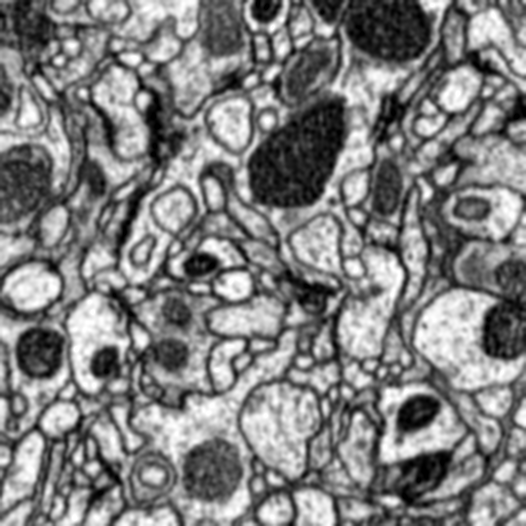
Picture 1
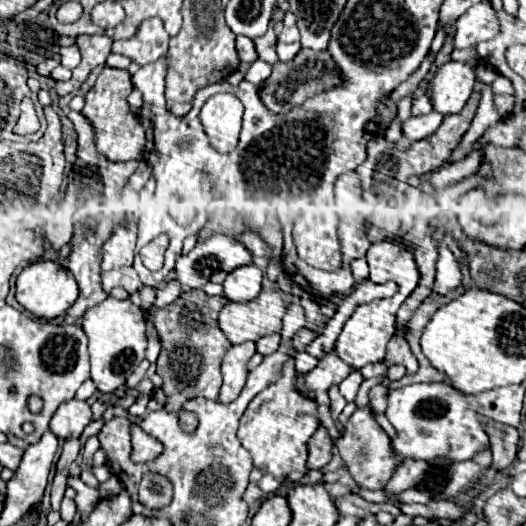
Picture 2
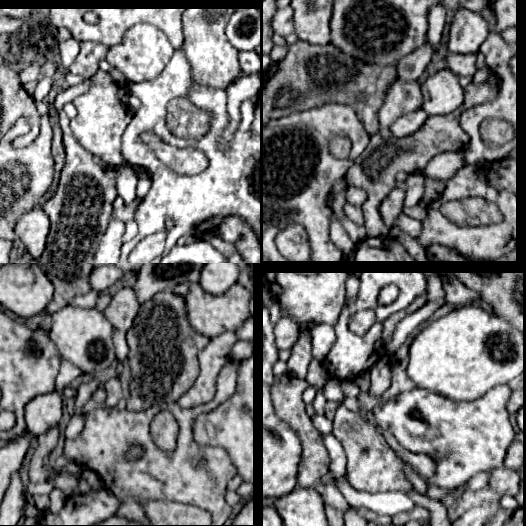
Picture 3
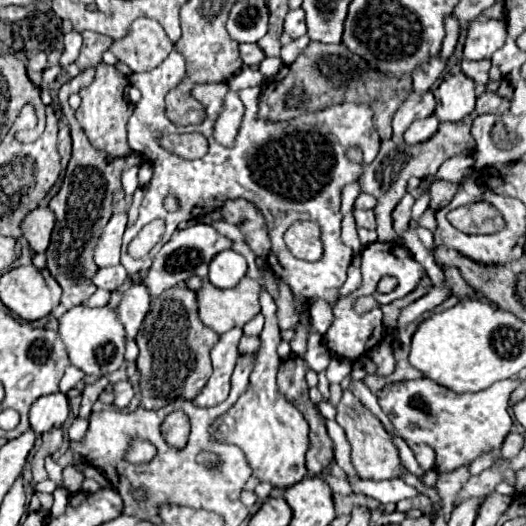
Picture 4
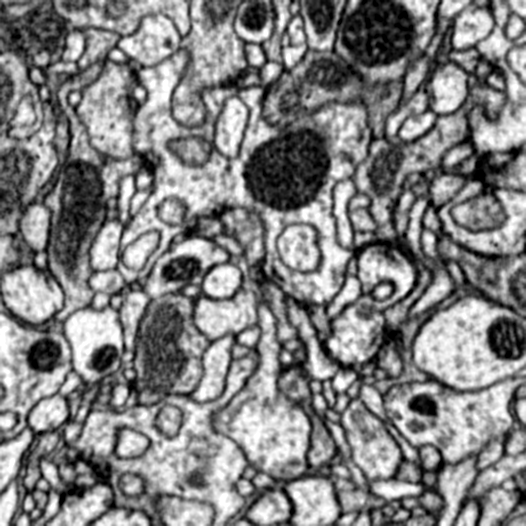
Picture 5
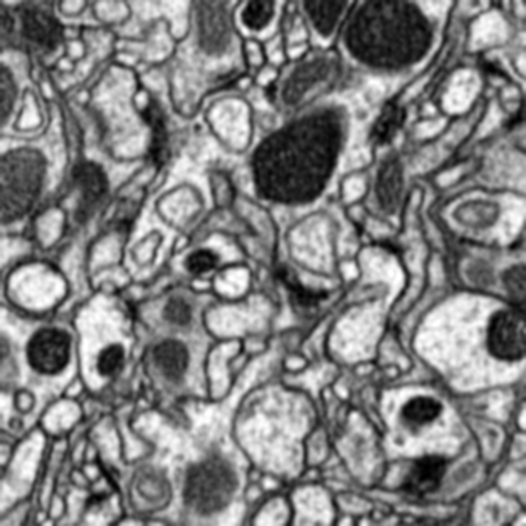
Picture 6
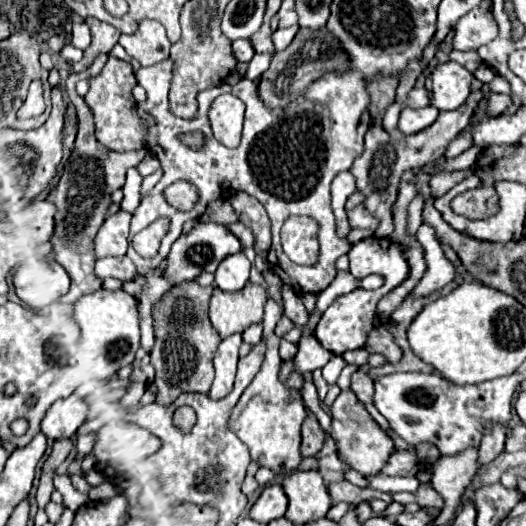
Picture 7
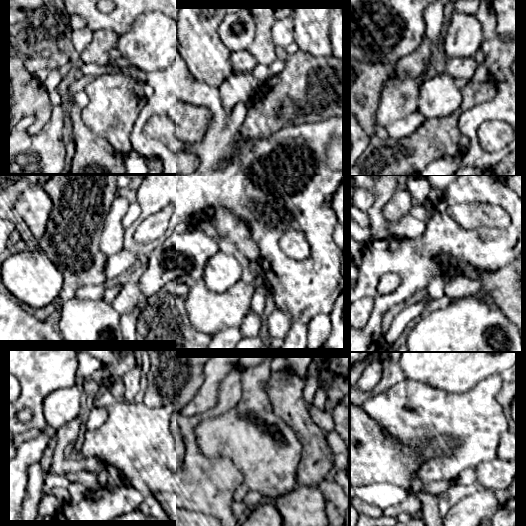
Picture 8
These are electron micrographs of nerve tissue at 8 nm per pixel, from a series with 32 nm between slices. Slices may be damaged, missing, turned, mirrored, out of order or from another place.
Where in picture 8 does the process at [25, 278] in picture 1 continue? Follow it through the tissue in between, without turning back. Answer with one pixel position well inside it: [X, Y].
[31, 277]

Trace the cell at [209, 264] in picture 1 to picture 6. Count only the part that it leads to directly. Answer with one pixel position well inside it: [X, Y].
[202, 260]

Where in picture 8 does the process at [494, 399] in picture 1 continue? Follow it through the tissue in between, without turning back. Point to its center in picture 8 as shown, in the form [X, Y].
[411, 410]

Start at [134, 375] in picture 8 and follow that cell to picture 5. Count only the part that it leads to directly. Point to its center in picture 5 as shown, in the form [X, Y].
[120, 393]

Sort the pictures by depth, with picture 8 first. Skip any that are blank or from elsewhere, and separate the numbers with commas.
8, 3, 4, 5, 7, 2, 6, 1

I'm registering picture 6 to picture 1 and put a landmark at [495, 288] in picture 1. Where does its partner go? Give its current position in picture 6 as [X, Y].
[500, 291]

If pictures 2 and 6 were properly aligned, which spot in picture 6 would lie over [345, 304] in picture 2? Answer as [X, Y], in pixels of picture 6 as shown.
[334, 306]

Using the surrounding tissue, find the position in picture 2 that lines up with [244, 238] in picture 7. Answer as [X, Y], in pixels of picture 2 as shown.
[251, 247]

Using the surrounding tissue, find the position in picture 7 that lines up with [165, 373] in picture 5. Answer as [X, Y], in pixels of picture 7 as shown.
[181, 371]

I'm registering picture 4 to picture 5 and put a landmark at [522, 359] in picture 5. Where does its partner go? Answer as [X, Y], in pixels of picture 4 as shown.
[522, 361]

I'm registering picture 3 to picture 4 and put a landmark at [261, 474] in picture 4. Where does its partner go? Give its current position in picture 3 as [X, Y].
[246, 473]

